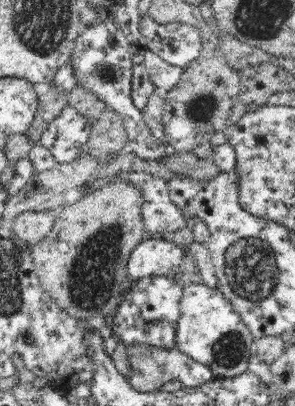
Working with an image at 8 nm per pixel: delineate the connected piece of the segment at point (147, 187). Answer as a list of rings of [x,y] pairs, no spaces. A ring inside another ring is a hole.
[[[123,172],[113,179],[134,183],[143,191],[142,220],[149,236],[160,236],[165,231],[186,226],[185,214],[171,201],[168,183],[163,178],[148,172]]]

